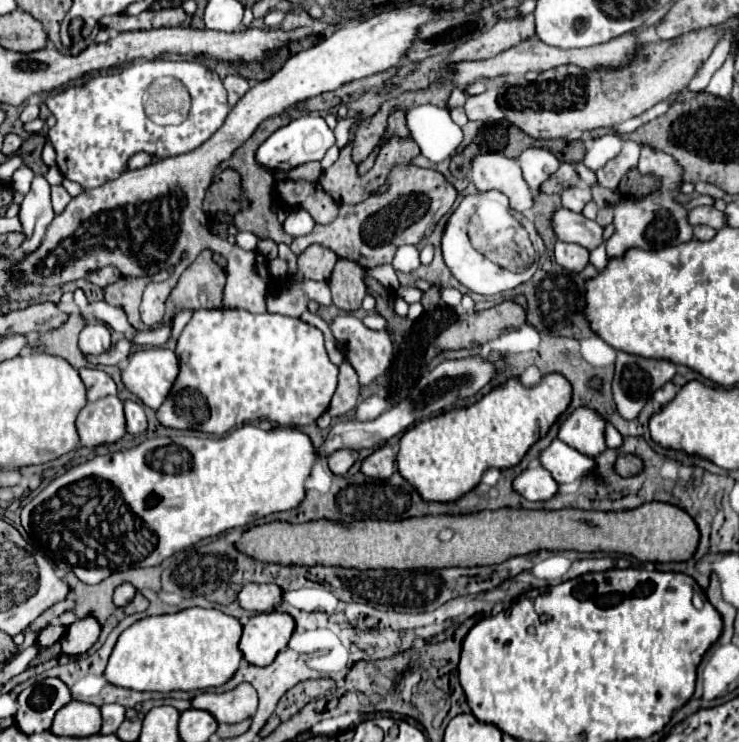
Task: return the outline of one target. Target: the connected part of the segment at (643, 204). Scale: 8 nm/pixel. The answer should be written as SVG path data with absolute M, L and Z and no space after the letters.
M648 145L642 147L638 169L642 173L658 175L662 179L662 187L658 191L650 193L648 197L640 199L640 201L630 201L628 199L628 201L614 207L614 227L616 227L616 231L606 241L606 251L608 251L610 259L624 257L624 253L628 249L658 251L658 249L666 249L666 247L672 247L672 245L692 241L692 227L686 221L686 209L682 205L678 205L676 199L674 199L678 195L676 185L682 181L682 169L674 163L674 159L670 159L670 155L654 151Z

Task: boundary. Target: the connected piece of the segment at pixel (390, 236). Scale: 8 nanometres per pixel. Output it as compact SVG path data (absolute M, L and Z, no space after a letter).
M416 165L394 167L394 177L388 177L390 189L384 195L370 195L356 205L340 205L338 217L328 225L314 225L312 233L292 241L290 249L298 257L306 247L318 243L338 257L356 261L360 267L370 269L376 265L392 263L398 247L408 243L422 243L438 225L438 221L450 211L456 201L456 189L444 179L442 173L422 169Z

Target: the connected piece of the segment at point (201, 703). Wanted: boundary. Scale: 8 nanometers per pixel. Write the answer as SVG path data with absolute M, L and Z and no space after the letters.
M240 683L224 693L200 693L192 699L192 707L212 713L218 723L240 723L256 713L258 693L250 683Z

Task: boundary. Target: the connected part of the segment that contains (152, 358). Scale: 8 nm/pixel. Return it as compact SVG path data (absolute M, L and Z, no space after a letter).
M162 347L138 349L122 369L122 381L130 393L156 411L170 395L178 371L180 367L174 351Z

